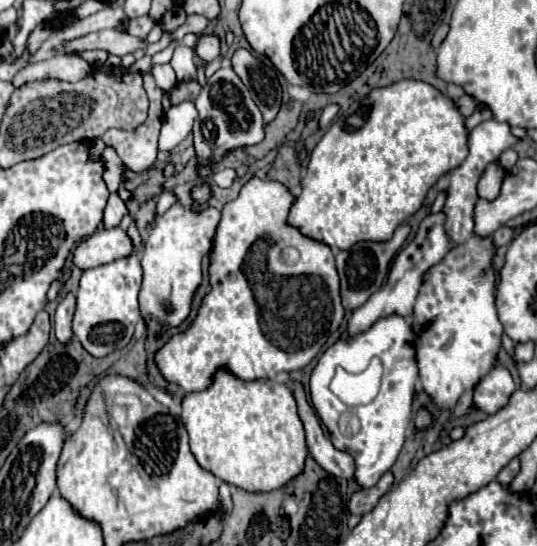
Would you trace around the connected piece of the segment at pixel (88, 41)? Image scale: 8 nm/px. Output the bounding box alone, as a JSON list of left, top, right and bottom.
[63,29,147,55]

